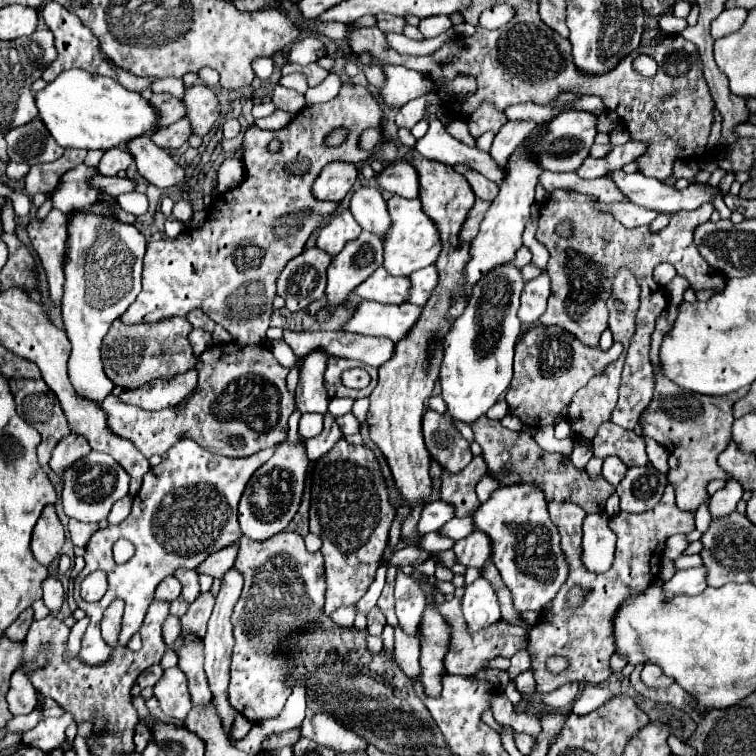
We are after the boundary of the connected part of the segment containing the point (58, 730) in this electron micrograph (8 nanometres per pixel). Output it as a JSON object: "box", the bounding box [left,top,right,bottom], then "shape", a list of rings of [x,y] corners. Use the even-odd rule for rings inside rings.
{"box":[21,713,73,751],"shape":[[[65,713],[59,719],[53,719],[53,717],[43,719],[35,729],[25,731],[21,735],[21,741],[25,745],[33,745],[33,747],[39,747],[43,751],[51,751],[51,749],[55,749],[57,745],[61,745],[65,741],[63,739],[65,737],[65,729],[67,729],[67,725],[71,721],[73,719],[69,717],[69,713]]]}

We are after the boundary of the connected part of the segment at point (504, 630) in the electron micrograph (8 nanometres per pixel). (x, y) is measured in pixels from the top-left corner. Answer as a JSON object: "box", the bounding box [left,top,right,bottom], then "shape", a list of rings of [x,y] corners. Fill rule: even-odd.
{"box":[437,597,527,675],"shape":[[[453,597],[453,599],[447,599],[445,603],[439,603],[437,605],[439,613],[443,615],[443,619],[449,623],[451,627],[451,639],[449,639],[449,649],[447,649],[447,655],[445,655],[445,671],[447,673],[455,673],[455,675],[473,675],[477,671],[483,669],[483,663],[487,659],[493,659],[493,657],[507,657],[511,659],[517,651],[525,649],[525,639],[527,639],[527,631],[519,625],[511,625],[511,623],[505,623],[505,621],[497,621],[495,625],[491,627],[485,627],[481,631],[475,631],[475,633],[469,633],[467,631],[467,623],[465,623],[465,617],[461,613],[461,599]]]}

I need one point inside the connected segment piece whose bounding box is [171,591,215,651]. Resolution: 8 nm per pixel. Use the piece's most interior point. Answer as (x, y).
(194, 622)

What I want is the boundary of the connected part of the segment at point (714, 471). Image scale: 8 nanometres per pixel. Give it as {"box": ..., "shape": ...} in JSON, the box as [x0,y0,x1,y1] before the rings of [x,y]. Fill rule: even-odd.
{"box":[639,315,747,513],"shape":[[[667,315],[657,319],[655,331],[651,335],[651,349],[649,349],[649,359],[655,367],[655,393],[647,409],[643,411],[639,423],[643,427],[643,435],[655,439],[661,443],[671,455],[677,457],[679,465],[677,469],[669,471],[669,483],[675,489],[675,499],[677,507],[681,511],[693,513],[699,509],[699,505],[709,503],[709,495],[705,491],[707,483],[713,479],[723,479],[729,481],[731,475],[723,471],[717,465],[717,455],[725,449],[727,441],[731,439],[731,427],[733,427],[733,403],[741,397],[745,397],[747,389],[739,389],[731,395],[721,395],[721,397],[709,397],[709,395],[697,395],[691,391],[685,391],[677,387],[673,381],[669,381],[665,375],[661,375],[657,363],[659,363],[659,345],[661,337],[671,329],[673,321],[665,319]]]}

